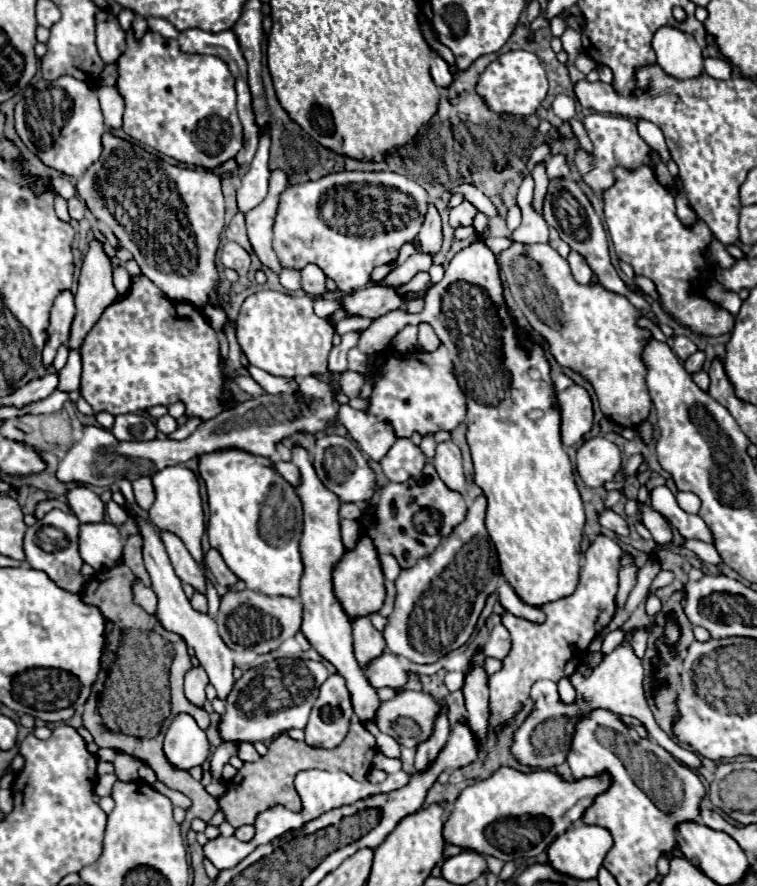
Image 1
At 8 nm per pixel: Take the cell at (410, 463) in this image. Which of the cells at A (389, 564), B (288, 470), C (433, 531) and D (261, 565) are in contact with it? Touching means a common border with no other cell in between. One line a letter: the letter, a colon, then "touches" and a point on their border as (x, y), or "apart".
A: apart
B: apart
C: touches (412, 476)
D: apart

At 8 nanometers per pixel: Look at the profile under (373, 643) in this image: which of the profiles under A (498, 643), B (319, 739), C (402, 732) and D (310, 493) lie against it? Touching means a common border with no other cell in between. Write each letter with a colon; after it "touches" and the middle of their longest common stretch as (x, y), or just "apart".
A: apart
B: apart
C: apart
D: touches (352, 647)

